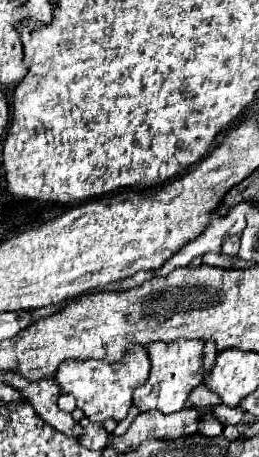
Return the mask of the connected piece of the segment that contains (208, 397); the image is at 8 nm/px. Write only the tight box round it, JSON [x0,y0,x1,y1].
[186,384,220,408]

